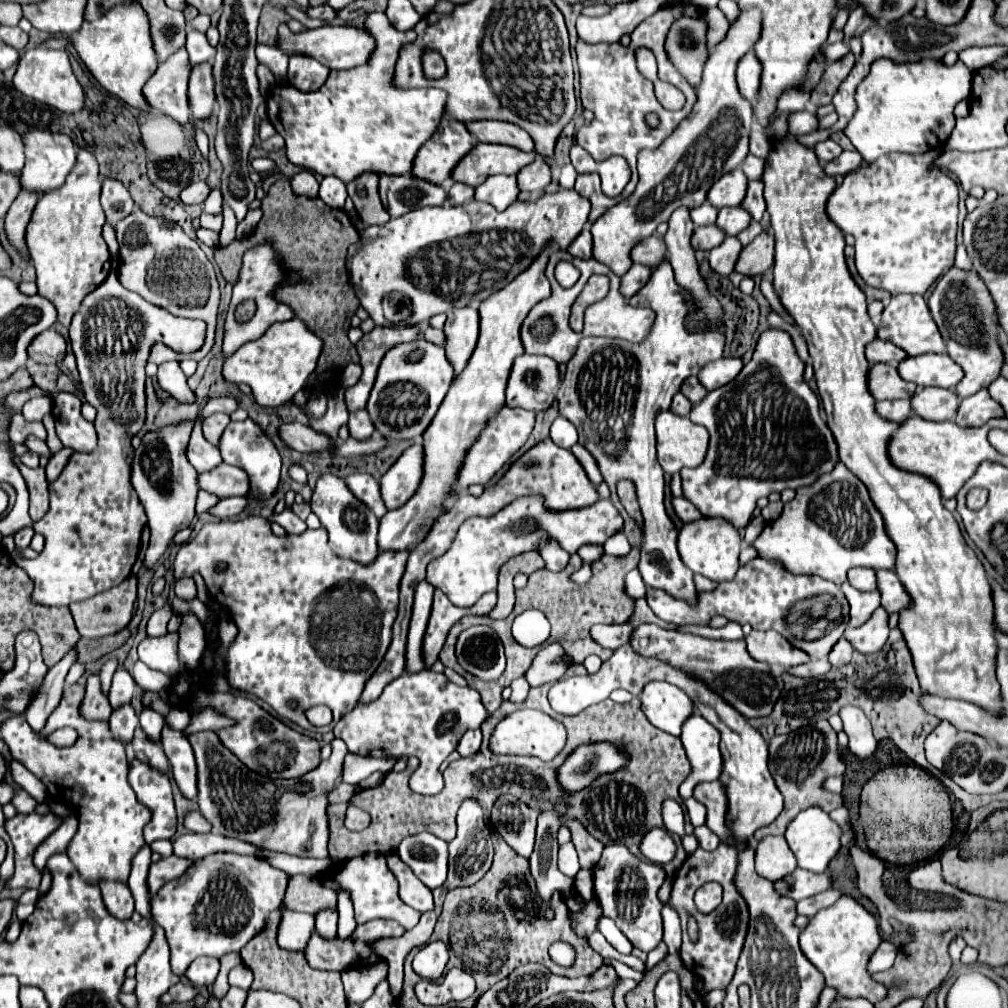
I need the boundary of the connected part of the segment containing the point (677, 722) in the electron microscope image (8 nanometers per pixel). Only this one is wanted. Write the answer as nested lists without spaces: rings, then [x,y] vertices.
[[[650,681],[642,695],[642,711],[648,717],[648,721],[670,733],[680,737],[684,719],[694,713],[692,699],[676,685],[670,685],[666,681]]]

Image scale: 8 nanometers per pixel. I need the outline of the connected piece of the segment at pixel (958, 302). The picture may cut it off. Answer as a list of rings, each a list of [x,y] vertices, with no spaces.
[[[958,267],[948,269],[948,273],[944,273],[938,279],[936,289],[932,289],[932,293],[928,297],[928,307],[944,337],[948,355],[966,373],[966,377],[956,385],[958,397],[962,397],[962,399],[970,397],[976,391],[988,387],[994,379],[998,379],[1000,369],[1004,365],[1004,353],[1000,347],[1002,329],[996,319],[994,299],[990,295],[988,287],[984,285],[984,281],[980,279],[980,275],[974,269],[970,269],[970,271],[964,271]]]

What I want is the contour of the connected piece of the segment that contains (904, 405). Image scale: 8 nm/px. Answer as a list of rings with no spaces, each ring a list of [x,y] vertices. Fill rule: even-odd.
[[[878,401],[876,409],[882,417],[886,417],[890,421],[896,421],[896,423],[902,423],[912,413],[910,401]]]

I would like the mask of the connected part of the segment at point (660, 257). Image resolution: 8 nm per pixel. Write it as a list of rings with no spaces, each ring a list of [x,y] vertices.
[[[650,235],[632,249],[632,261],[648,267],[656,267],[666,259],[666,243],[660,235]]]

